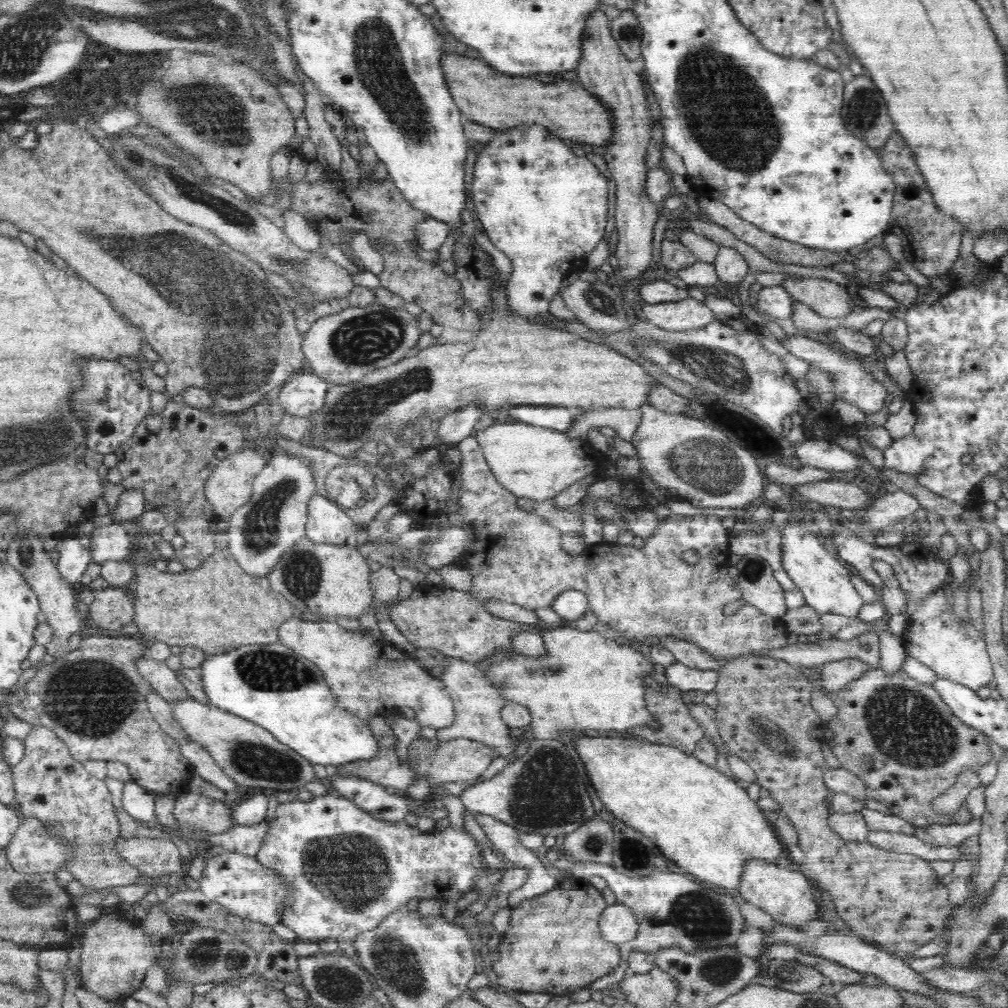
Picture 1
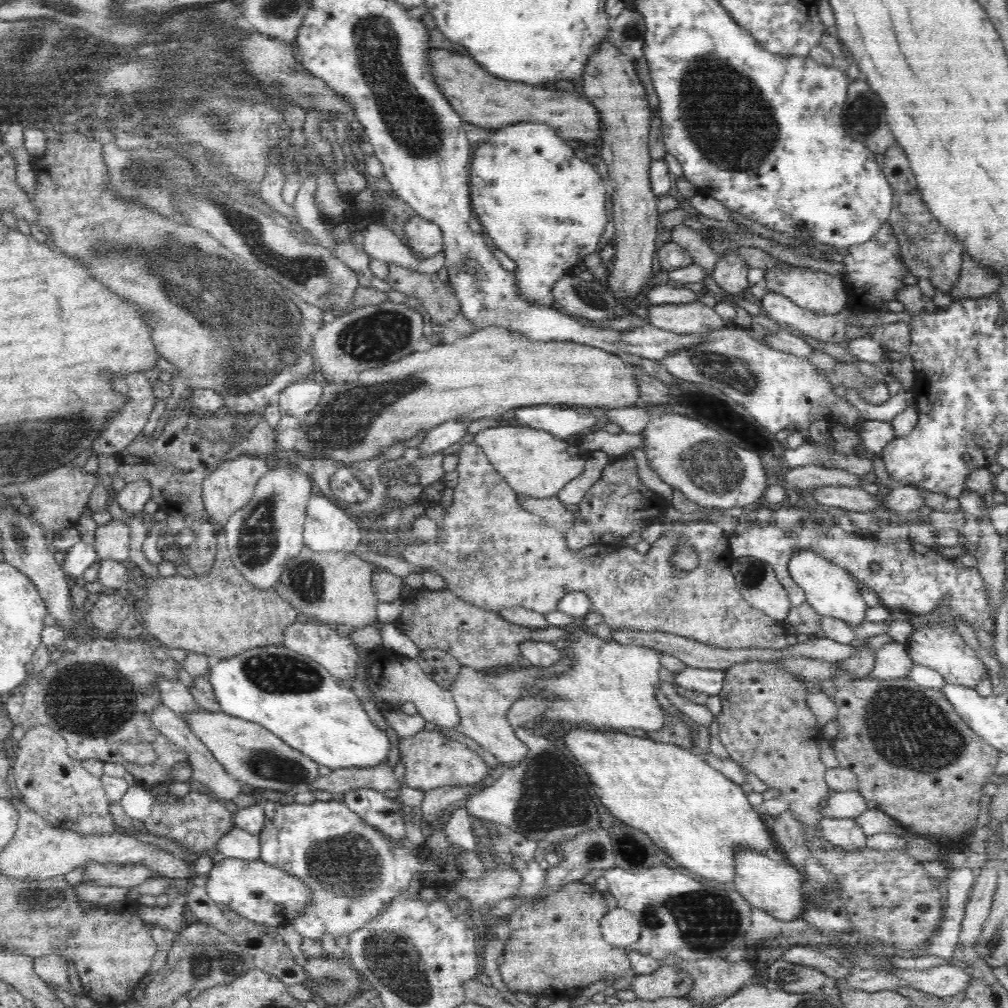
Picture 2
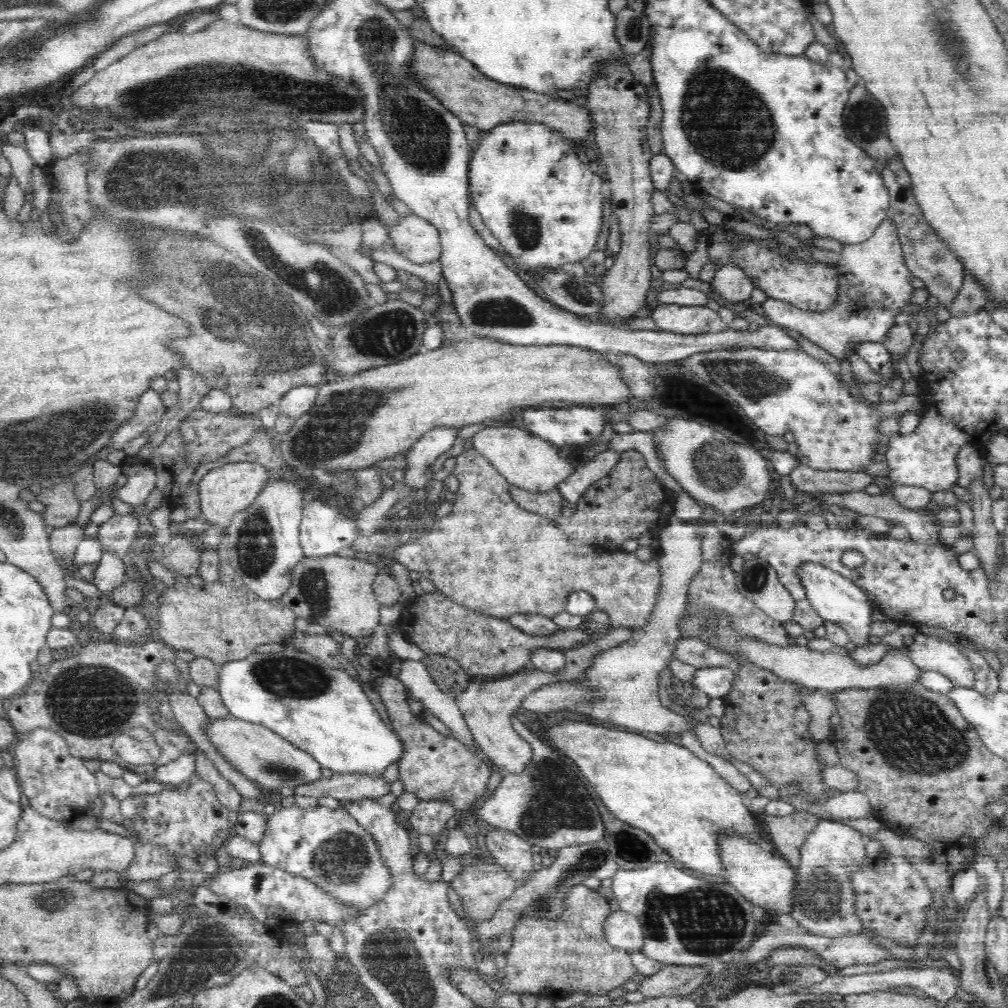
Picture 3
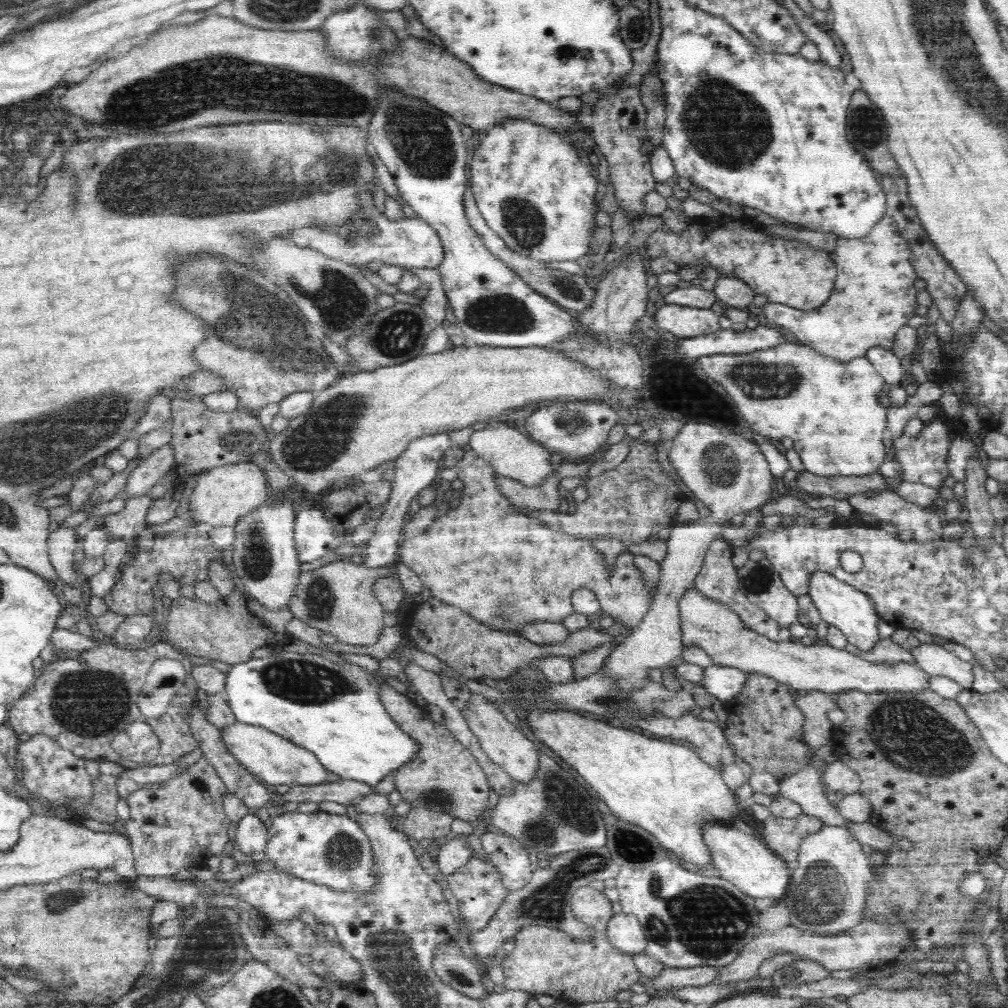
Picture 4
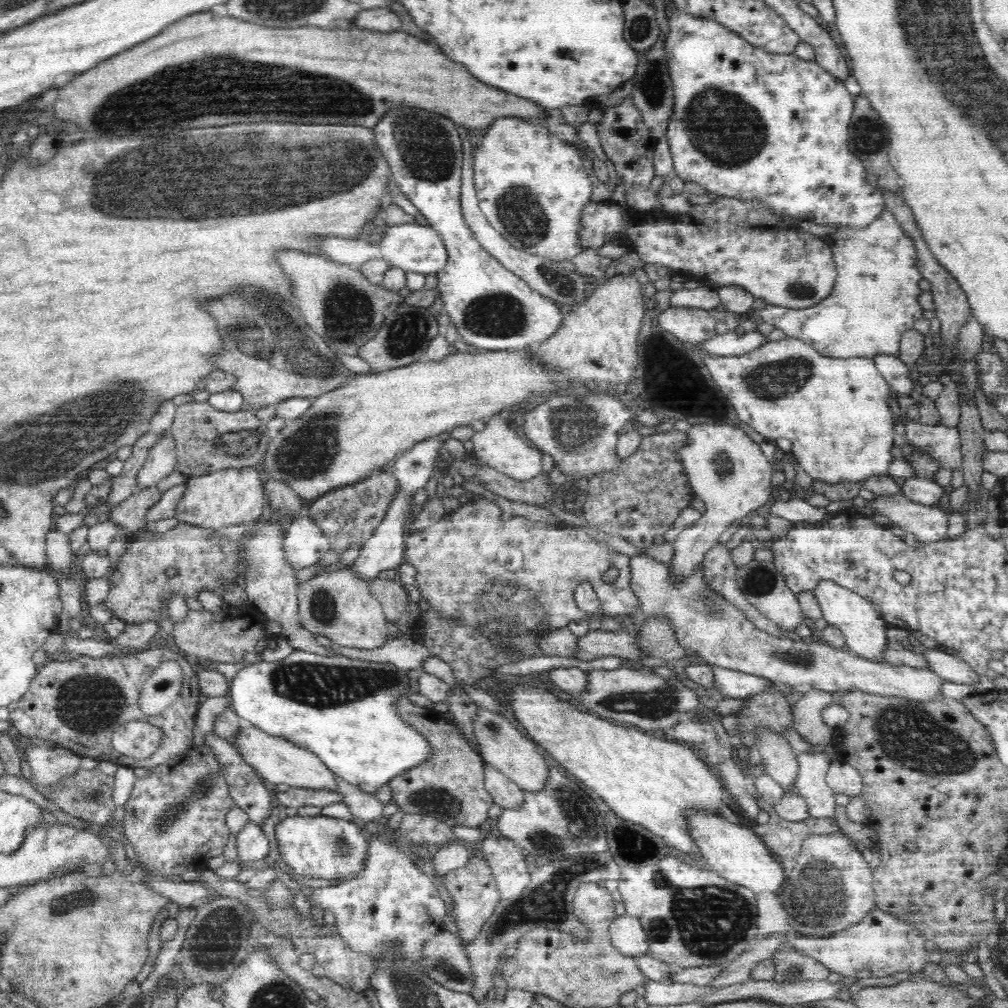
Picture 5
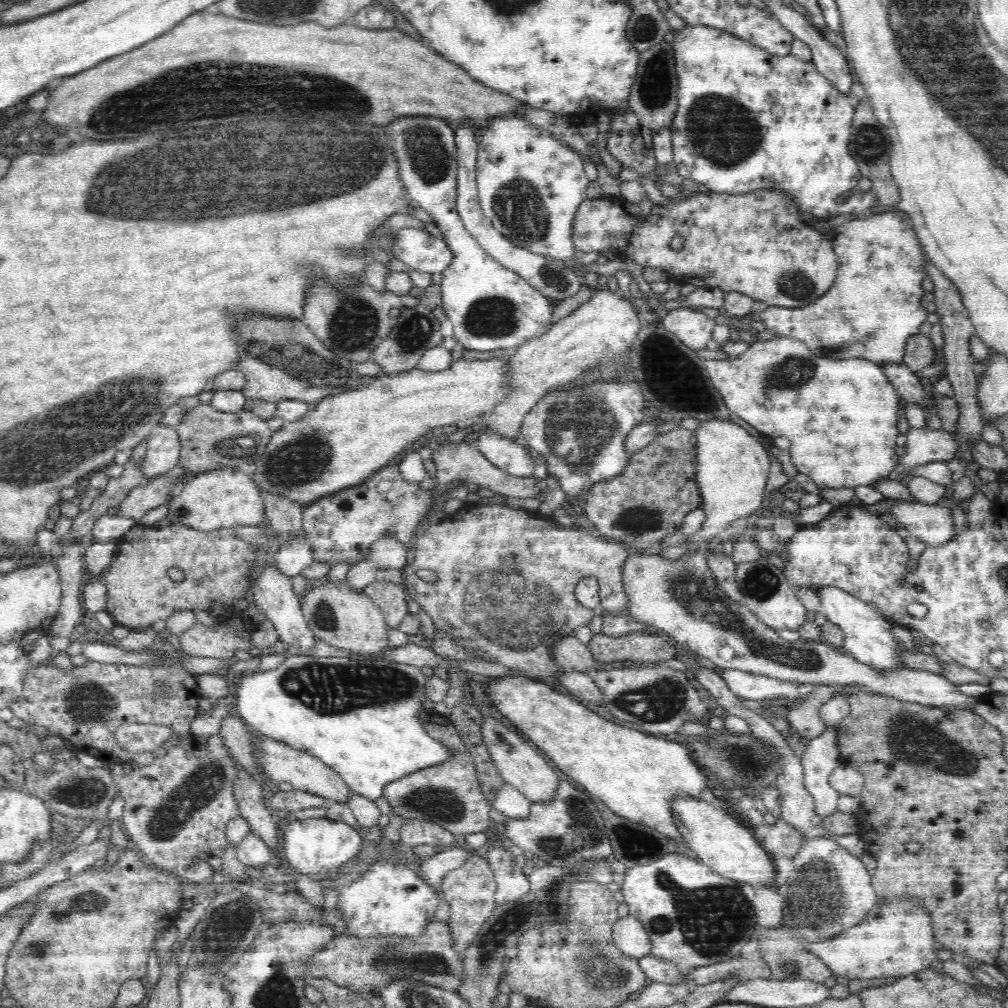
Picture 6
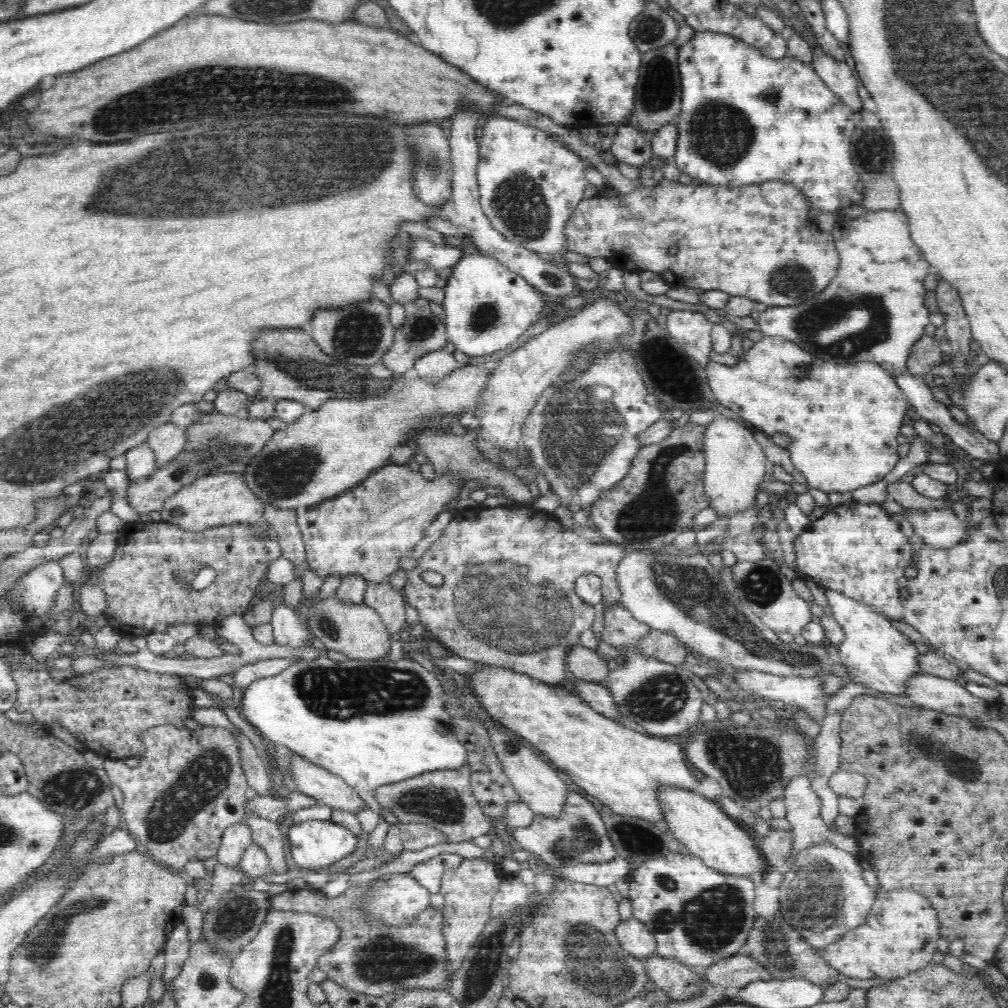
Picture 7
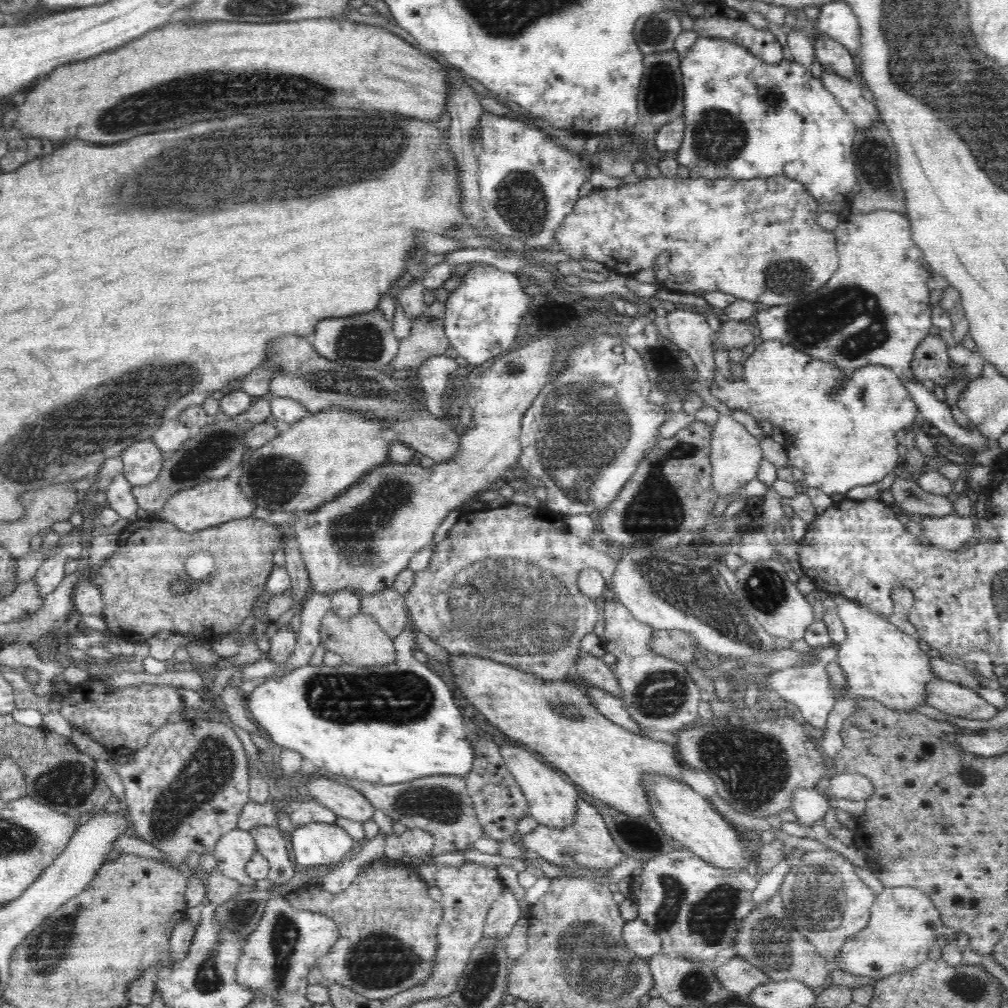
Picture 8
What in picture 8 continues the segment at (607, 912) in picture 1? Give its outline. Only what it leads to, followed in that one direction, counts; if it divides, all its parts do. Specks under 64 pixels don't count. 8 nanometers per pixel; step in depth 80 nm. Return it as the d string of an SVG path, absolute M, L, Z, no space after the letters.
M636 918L628 921L622 935L629 949L640 958L649 959L661 952L663 942L659 933L644 920Z

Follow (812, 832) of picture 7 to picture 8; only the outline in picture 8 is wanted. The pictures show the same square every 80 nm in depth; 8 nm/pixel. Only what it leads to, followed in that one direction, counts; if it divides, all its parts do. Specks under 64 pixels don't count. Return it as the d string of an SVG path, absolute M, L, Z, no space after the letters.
M804 787L796 788L792 793L791 819L802 826L814 826L823 818L829 806L829 800L822 792Z

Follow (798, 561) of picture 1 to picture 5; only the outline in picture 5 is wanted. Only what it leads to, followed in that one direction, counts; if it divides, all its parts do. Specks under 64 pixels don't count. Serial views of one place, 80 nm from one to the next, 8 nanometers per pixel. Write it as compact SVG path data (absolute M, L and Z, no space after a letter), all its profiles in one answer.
M821 580L811 591L820 604L824 620L842 632L848 651L871 662L885 662L883 651L888 648L886 628L889 624L880 617L879 610L870 600L832 580Z

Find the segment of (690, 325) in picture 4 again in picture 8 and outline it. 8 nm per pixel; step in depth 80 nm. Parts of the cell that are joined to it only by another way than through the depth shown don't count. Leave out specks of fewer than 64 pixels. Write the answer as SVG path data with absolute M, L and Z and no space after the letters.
M674 309L666 317L673 343L694 361L701 379L708 386L714 384L716 364L710 344L713 331L707 319L690 309Z

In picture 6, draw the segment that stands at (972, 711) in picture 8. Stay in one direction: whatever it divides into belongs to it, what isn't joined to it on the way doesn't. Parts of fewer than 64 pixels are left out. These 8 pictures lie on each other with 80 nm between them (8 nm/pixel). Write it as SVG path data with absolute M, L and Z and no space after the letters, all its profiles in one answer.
M704 552L685 554L677 560L664 559L660 554L646 555L637 553L629 555L622 564L622 584L628 599L628 614L632 618L646 623L654 631L664 633L679 647L681 652L691 656L700 656L712 661L714 665L727 670L740 670L775 677L782 681L805 682L814 685L860 685L868 693L890 696L893 699L918 703L924 707L950 707L953 710L972 710L978 704L978 697L962 693L957 685L944 676L924 670L910 670L908 667L898 673L889 673L880 677L871 668L856 663L846 653L818 641L786 642L777 631L764 625L745 605L734 603L718 586L712 569L709 568L707 555Z

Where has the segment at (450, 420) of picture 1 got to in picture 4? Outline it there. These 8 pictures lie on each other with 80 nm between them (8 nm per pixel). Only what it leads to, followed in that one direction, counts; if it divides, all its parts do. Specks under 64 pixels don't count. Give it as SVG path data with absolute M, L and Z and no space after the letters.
M448 433L422 436L421 439L413 440L395 462L395 476L389 500L379 523L375 526L372 538L368 538L360 551L362 562L366 567L390 567L398 562L398 549L404 539L403 528L409 517L406 513L410 501L417 498L418 492L426 486L434 484L436 472L439 467L438 461L444 457L444 452L450 448Z

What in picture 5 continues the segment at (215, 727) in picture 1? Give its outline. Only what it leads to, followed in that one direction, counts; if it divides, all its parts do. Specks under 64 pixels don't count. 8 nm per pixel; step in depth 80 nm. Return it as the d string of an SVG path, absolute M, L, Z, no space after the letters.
M252 724L248 728L240 729L238 736L234 738L234 744L231 746L262 779L264 778L272 784L284 783L291 787L338 791L335 783L337 776L318 756L282 738L271 736Z

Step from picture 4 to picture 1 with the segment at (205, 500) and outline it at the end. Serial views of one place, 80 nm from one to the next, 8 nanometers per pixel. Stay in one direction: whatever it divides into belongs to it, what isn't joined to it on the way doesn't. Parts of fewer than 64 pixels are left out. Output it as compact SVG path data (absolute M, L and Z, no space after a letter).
M239 449L229 454L218 466L214 468L212 474L205 482L203 494L206 497L214 514L219 520L228 521L234 511L244 506L252 496L254 477L265 467L266 460L262 456L262 449Z

